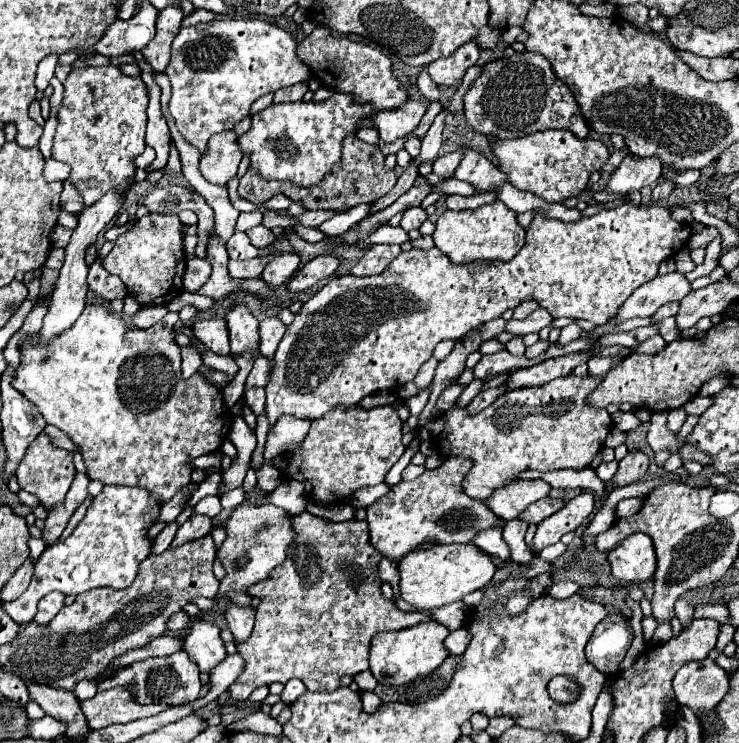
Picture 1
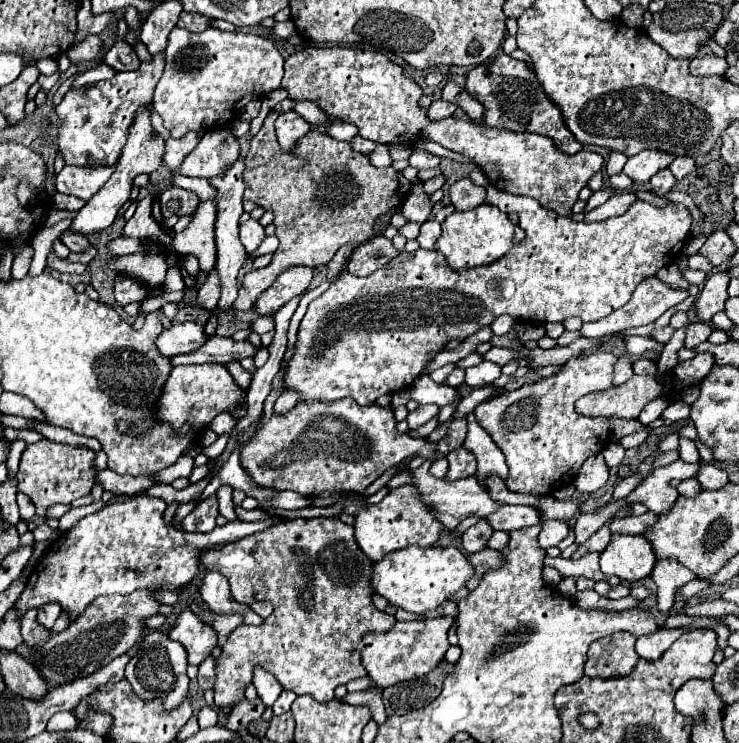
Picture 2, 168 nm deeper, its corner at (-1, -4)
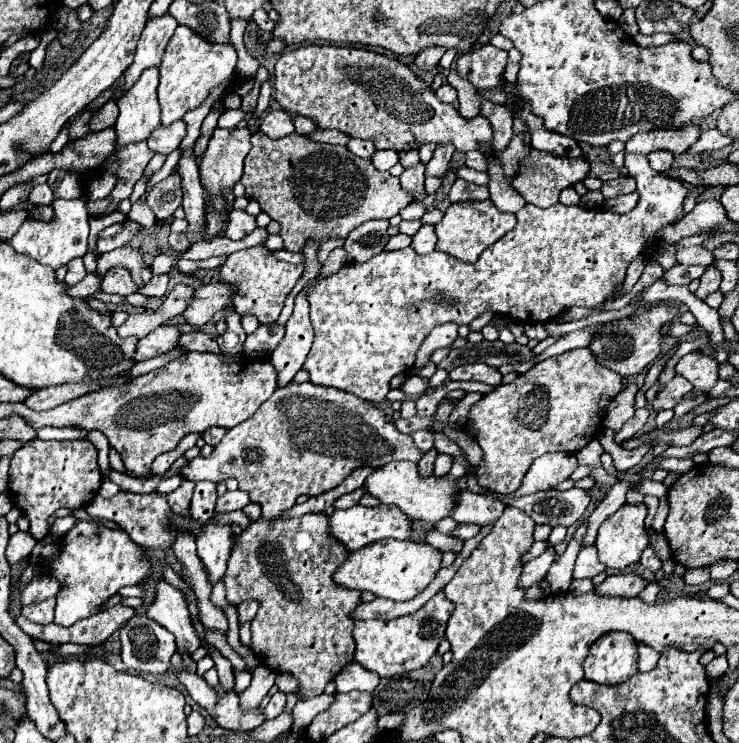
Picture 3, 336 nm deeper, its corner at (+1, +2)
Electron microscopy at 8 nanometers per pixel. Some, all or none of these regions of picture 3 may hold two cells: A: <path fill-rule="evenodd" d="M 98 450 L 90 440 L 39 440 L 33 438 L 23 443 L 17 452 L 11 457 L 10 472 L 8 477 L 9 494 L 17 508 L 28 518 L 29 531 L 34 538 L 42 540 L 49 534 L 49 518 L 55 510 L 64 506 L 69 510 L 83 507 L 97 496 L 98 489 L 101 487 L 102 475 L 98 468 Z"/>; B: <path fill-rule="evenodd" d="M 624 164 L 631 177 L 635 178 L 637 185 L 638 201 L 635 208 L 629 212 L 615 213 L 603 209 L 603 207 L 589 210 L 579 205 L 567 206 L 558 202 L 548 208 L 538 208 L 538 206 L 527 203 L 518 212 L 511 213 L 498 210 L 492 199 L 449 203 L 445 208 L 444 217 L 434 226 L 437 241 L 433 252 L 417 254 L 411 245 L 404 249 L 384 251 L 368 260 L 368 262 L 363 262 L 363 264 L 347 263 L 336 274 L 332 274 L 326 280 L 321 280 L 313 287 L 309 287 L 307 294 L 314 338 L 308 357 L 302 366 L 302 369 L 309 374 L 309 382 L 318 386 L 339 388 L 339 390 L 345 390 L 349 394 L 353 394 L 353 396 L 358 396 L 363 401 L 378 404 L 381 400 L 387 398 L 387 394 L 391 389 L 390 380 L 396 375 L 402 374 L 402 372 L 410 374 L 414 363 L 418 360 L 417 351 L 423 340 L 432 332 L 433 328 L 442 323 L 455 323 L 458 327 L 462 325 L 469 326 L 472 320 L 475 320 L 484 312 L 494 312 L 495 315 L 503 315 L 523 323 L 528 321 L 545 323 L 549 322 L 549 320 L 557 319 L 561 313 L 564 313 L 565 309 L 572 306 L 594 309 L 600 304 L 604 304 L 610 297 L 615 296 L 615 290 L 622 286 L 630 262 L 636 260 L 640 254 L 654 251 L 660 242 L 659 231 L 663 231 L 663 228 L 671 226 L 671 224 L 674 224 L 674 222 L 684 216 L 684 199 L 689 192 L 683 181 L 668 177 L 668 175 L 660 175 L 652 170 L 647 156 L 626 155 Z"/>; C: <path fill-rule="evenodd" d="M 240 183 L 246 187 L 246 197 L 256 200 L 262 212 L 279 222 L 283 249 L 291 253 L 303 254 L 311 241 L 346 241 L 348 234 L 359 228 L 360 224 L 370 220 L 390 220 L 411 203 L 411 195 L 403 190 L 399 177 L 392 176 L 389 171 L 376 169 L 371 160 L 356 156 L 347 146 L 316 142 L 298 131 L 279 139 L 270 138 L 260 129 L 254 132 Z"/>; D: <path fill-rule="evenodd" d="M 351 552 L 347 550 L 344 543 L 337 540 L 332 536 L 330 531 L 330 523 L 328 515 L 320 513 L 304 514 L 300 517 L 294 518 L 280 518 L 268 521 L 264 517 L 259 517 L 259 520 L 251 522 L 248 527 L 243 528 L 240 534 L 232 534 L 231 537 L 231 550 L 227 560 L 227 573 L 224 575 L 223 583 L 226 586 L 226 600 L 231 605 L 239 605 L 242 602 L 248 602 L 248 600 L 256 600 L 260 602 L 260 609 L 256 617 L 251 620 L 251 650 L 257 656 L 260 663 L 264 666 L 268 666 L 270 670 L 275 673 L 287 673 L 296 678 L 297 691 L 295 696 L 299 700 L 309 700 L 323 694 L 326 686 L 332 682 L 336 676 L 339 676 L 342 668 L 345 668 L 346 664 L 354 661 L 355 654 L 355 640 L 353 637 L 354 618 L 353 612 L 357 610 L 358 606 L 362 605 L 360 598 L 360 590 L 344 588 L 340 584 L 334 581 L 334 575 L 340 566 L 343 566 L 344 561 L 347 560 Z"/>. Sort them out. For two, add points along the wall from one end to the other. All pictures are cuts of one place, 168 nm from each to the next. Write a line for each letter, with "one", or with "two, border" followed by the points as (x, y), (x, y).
A: one
B: two, border (515, 213), (516, 222), (513, 227), (473, 262), (462, 261), (435, 249)
C: one
D: one

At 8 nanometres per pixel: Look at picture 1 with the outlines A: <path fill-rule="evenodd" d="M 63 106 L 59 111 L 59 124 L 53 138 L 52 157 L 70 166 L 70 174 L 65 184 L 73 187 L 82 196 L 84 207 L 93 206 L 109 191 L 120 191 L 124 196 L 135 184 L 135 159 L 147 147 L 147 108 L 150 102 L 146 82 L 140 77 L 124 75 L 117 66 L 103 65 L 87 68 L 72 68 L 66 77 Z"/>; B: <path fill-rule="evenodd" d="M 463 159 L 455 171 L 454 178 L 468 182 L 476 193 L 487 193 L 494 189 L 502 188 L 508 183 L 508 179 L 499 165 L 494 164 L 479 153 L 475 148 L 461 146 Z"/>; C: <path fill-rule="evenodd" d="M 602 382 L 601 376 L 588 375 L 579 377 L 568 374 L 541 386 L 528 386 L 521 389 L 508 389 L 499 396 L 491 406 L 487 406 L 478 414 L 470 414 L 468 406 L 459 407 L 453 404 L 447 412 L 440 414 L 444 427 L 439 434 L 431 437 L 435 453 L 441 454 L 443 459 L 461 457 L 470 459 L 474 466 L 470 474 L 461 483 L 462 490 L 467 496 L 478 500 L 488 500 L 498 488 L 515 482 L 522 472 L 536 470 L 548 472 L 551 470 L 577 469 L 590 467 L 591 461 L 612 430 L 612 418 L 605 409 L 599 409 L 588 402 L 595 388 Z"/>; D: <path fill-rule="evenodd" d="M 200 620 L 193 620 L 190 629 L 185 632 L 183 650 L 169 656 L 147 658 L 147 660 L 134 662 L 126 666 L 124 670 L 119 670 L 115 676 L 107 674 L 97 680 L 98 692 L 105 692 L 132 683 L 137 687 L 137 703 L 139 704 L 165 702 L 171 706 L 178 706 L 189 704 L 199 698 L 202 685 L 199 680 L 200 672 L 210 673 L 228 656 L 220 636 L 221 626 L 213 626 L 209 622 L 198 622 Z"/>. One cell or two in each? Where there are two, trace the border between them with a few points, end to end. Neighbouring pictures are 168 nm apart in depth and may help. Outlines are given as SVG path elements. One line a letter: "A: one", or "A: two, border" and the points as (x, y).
A: one
B: one
C: one
D: two, border (184, 649), (192, 660), (200, 671)

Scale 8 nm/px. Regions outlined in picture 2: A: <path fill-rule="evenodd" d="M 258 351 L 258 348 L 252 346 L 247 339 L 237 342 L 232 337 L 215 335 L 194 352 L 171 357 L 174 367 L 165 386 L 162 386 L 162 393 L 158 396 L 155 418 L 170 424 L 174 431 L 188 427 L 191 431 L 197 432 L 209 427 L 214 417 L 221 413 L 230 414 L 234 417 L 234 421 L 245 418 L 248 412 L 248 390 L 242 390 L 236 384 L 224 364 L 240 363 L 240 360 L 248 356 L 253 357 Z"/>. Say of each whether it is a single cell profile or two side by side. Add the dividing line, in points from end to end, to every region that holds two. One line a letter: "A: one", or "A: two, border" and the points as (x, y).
A: two, border (223, 365), (217, 362), (205, 362), (174, 366)

